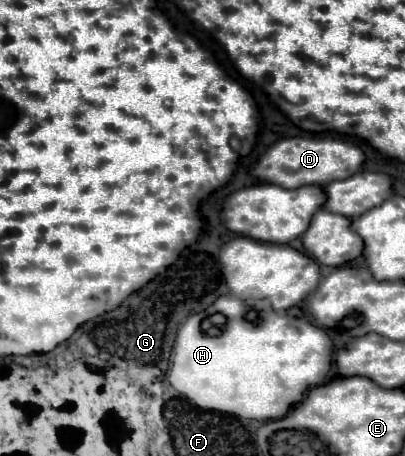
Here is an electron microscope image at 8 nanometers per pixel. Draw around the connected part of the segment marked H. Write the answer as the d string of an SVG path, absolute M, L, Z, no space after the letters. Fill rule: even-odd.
M221 295L209 309L191 315L179 327L167 377L179 395L201 409L271 421L287 415L305 391L325 381L331 371L331 353L333 341L325 329L273 311L267 299L243 301ZM215 313L225 315L227 323L217 335L207 335L203 321Z

